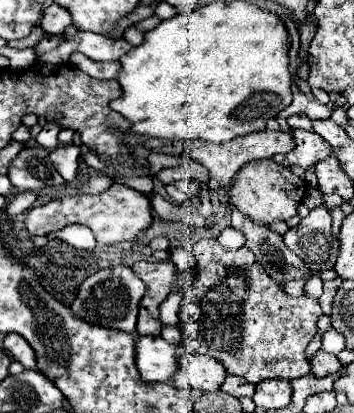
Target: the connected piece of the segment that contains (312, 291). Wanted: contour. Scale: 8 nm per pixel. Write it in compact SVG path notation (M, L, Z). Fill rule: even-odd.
M313 275L307 283L305 283L305 287L303 287L303 291L305 291L305 295L309 295L309 297L319 297L321 295L321 287L323 287L323 283L321 283L321 279L317 277L317 275Z

